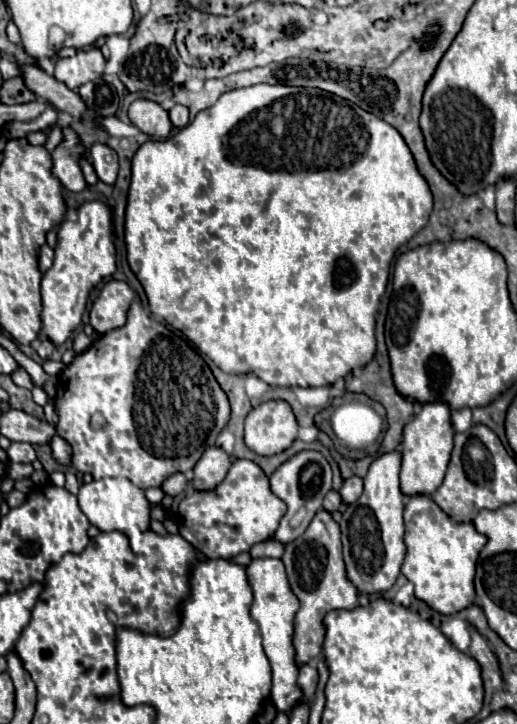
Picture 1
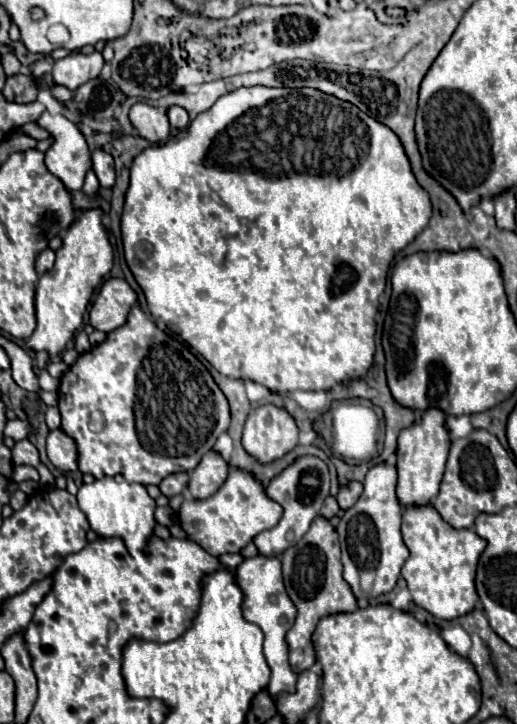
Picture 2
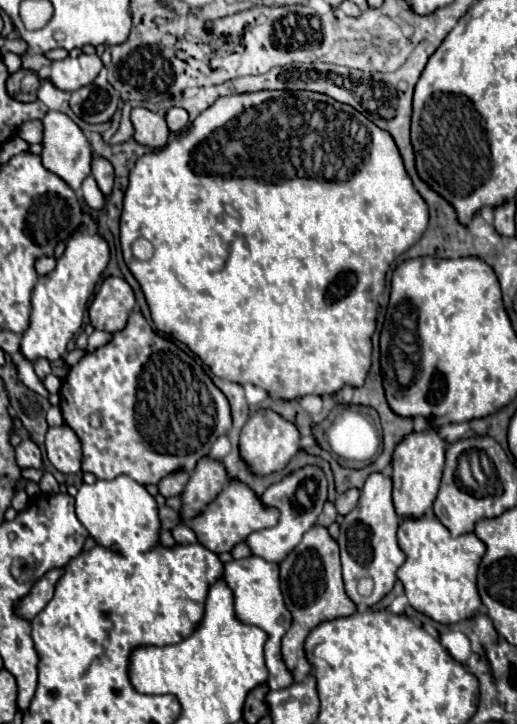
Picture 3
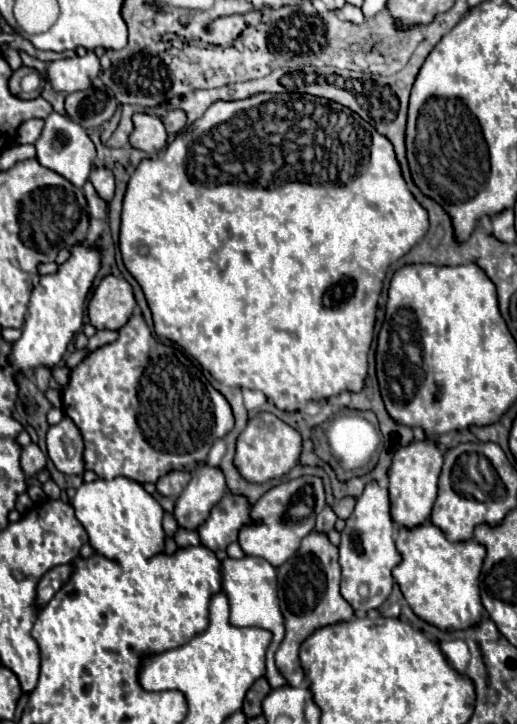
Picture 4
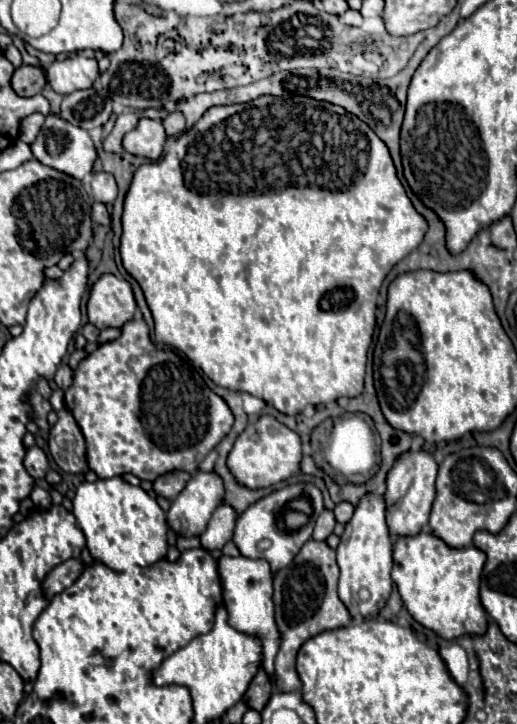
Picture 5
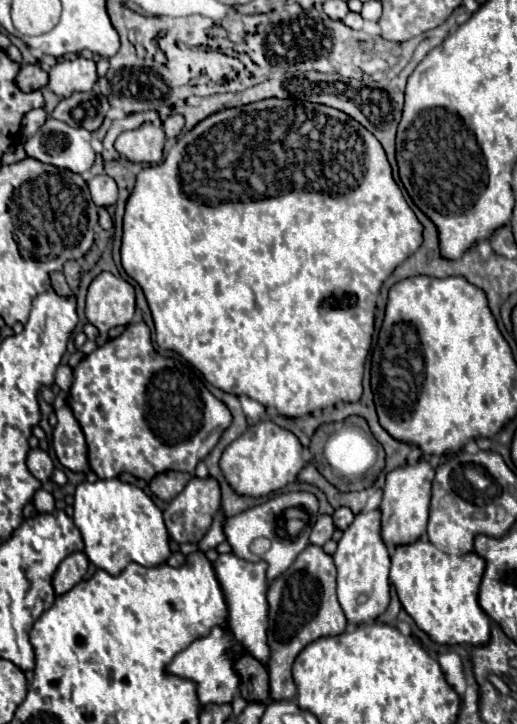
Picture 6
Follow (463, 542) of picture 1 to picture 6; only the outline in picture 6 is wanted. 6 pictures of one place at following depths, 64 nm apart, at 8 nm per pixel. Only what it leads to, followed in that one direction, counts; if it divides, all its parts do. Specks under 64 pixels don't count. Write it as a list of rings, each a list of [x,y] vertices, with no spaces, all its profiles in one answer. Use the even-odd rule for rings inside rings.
[[[428,538],[412,544],[392,546],[390,582],[394,584],[404,610],[416,626],[438,644],[486,644],[490,618],[478,604],[478,586],[484,572],[484,558],[476,552],[452,556],[436,548]]]

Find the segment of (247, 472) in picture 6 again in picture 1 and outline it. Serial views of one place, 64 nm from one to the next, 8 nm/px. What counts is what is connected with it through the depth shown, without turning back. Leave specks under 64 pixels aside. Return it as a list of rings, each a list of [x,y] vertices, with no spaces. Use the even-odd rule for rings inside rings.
[[[268,400],[258,404],[246,416],[244,442],[262,456],[272,456],[292,446],[298,434],[298,422],[292,406],[284,400]]]

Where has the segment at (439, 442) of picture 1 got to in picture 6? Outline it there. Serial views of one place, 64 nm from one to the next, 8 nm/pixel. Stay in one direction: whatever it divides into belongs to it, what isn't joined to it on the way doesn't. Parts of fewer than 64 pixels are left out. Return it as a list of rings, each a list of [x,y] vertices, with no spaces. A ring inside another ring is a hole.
[[[418,460],[416,464],[404,464],[404,468],[394,468],[386,476],[384,498],[380,504],[382,510],[382,538],[392,544],[408,544],[418,540],[426,532],[428,506],[432,498],[432,480],[434,468],[428,460]]]

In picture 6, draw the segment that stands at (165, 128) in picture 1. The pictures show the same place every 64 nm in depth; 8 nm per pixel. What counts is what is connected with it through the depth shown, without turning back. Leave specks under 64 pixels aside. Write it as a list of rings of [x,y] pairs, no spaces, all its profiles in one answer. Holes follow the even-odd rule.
[[[146,122],[136,130],[122,132],[114,146],[120,152],[120,156],[126,156],[132,162],[158,164],[162,160],[164,142],[164,130],[160,126],[154,126],[152,122]]]

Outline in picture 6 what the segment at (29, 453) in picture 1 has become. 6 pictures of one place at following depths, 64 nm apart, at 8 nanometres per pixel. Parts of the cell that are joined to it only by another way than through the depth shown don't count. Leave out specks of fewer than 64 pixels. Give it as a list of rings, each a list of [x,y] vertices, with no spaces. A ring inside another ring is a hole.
[[[34,448],[34,450],[30,450],[26,464],[28,464],[28,470],[30,470],[30,474],[32,474],[34,478],[38,478],[40,482],[46,482],[46,480],[50,478],[52,470],[54,470],[50,456],[48,456],[44,450],[40,450],[40,448]]]

